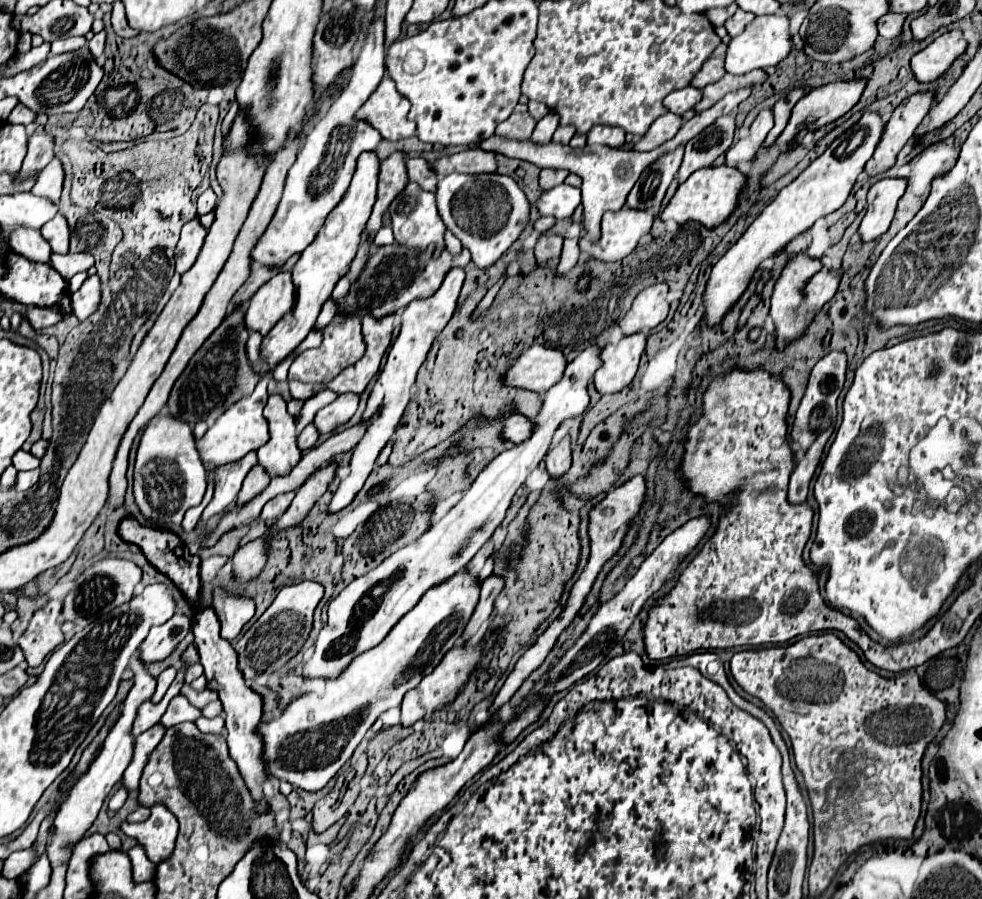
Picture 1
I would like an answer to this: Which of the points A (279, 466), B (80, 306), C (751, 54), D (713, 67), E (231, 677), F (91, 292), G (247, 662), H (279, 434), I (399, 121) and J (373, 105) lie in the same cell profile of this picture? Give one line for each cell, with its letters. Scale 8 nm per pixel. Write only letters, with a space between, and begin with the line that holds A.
A H
B F
C
D
E
G
I J

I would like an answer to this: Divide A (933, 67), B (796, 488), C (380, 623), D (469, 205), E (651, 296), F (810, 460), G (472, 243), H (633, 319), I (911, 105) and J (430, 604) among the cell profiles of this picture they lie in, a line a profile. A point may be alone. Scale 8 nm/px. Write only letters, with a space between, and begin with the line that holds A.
A
B F
C
D G
E H
I
J

